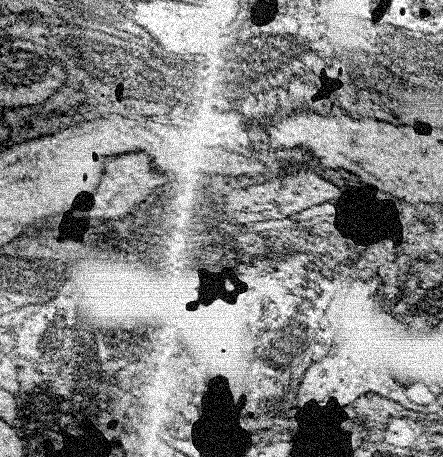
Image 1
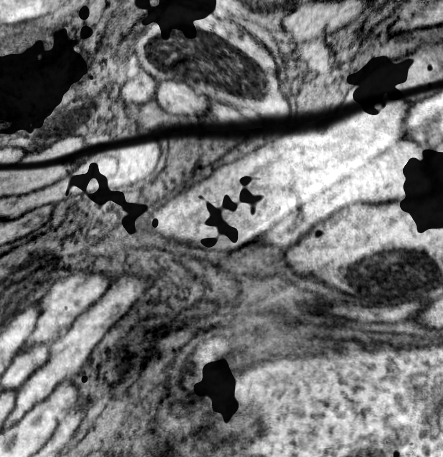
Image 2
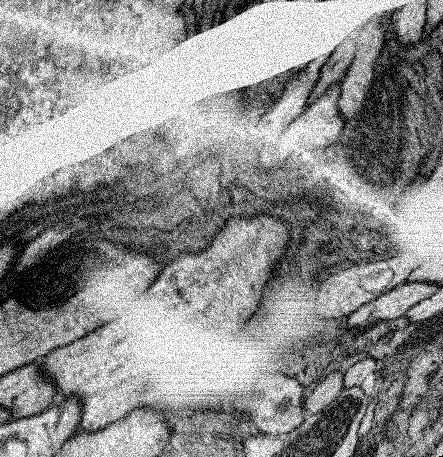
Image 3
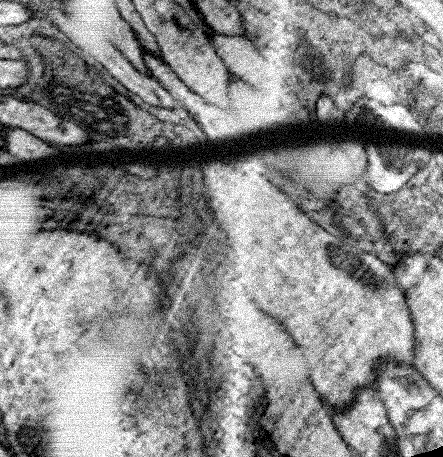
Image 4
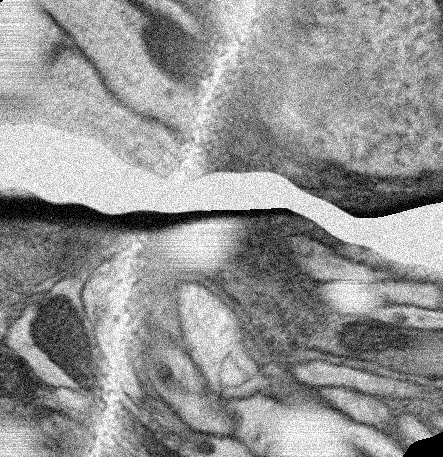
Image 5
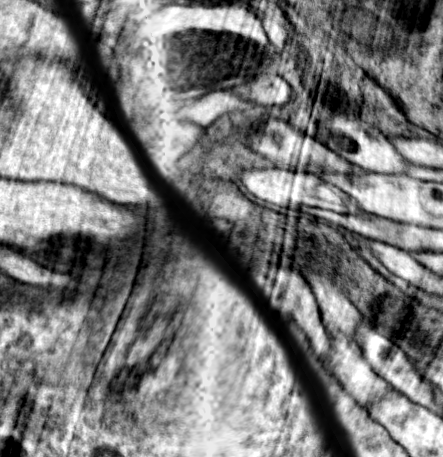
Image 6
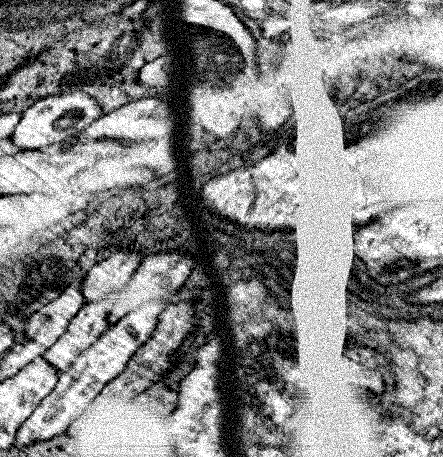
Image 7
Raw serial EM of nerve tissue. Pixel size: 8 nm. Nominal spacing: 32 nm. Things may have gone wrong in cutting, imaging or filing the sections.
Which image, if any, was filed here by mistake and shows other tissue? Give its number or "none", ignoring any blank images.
1

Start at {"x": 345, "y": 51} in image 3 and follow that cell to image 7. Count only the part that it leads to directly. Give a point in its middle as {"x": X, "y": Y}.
{"x": 85, "y": 329}

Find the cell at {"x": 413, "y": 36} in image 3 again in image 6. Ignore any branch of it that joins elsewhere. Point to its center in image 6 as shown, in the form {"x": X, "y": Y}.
{"x": 442, "y": 369}

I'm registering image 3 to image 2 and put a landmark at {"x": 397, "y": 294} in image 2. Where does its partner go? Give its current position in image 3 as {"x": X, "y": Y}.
{"x": 51, "y": 259}

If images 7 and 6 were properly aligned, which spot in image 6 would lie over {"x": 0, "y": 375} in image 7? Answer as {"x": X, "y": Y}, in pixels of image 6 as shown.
{"x": 426, "y": 399}

